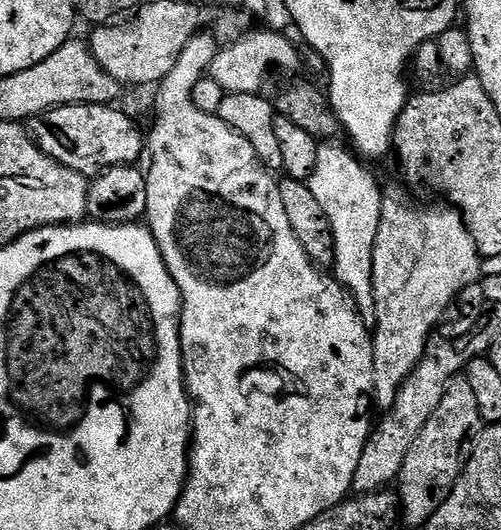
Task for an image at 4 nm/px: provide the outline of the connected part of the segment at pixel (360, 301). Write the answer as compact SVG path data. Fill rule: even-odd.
M325 141L317 148L317 160L315 161L315 173L307 180L311 193L315 193L315 201L323 205L323 213L331 221L333 230L333 266L332 274L341 286L346 287L357 302L359 313L367 325L377 322L375 317L375 293L373 292L373 250L375 249L375 237L379 233L379 221L381 220L382 188L377 188L373 175L368 171L366 164L348 146L336 147L337 143Z

